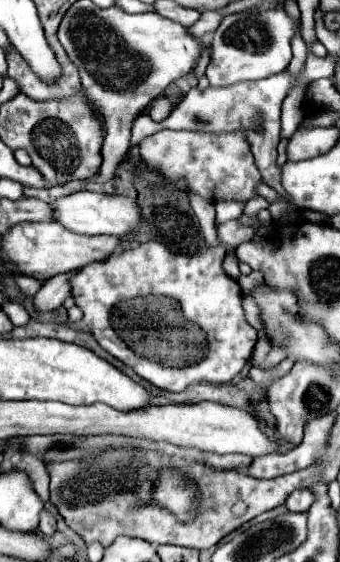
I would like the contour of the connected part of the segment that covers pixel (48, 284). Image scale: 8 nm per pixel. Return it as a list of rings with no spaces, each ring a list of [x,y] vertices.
[[[64,273],[64,275],[56,275],[56,277],[44,281],[42,289],[32,297],[34,309],[40,313],[58,309],[64,303],[64,299],[70,295],[70,277],[72,275],[74,273]]]

